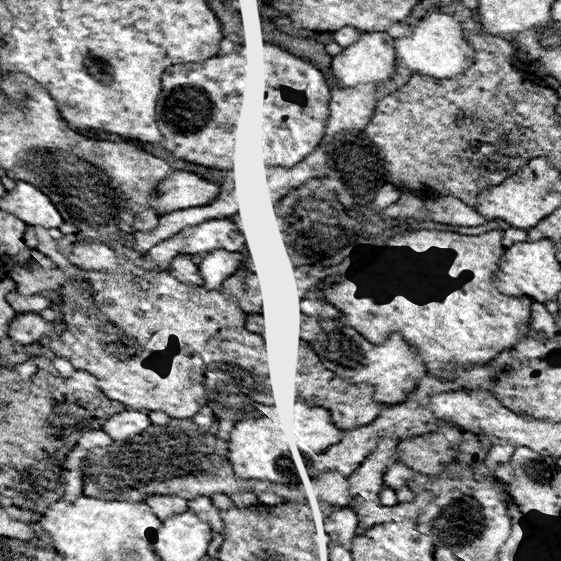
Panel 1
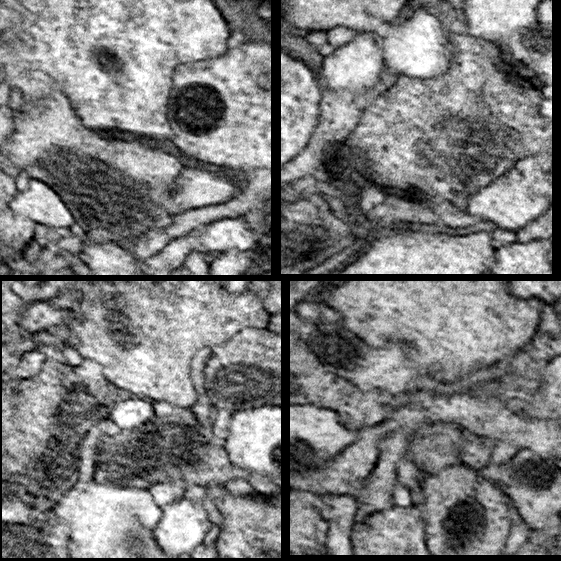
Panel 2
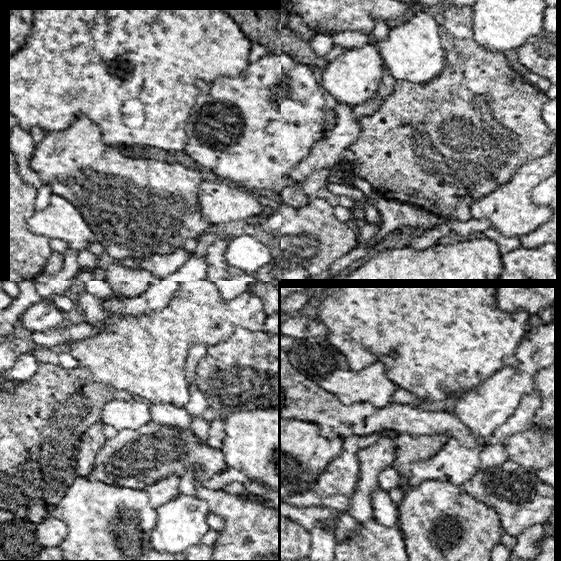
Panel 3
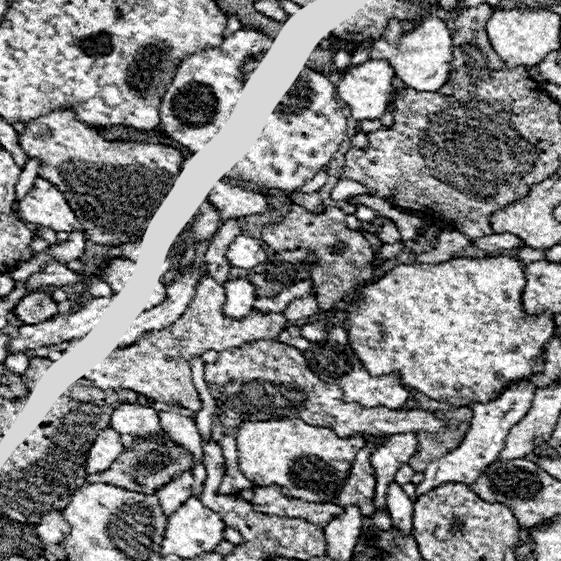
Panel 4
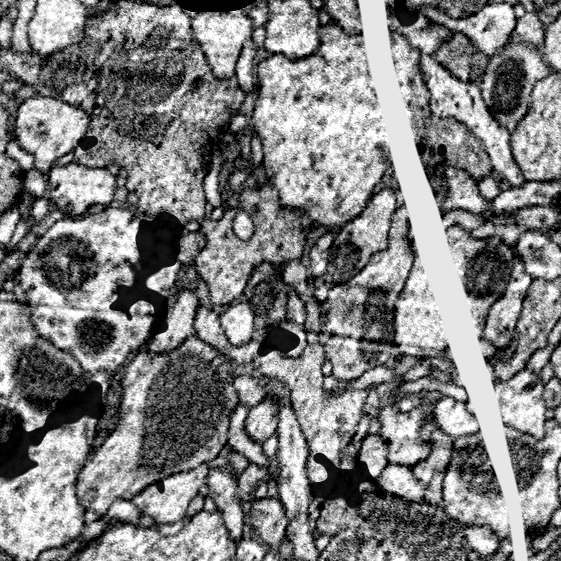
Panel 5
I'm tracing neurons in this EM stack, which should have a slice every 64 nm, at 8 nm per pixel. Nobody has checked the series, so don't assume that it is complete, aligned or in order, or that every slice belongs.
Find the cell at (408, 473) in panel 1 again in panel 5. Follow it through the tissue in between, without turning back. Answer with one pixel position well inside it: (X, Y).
(489, 187)

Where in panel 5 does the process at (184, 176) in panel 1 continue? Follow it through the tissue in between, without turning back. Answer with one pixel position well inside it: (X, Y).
(179, 325)

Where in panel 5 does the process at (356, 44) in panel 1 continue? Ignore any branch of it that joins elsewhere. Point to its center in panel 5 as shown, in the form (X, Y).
(74, 188)

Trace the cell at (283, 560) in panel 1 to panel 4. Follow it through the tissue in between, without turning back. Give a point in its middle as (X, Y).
(264, 536)

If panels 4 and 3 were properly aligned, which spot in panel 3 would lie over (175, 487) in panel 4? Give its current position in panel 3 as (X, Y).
(164, 479)

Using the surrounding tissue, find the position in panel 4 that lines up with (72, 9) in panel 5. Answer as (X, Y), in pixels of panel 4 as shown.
(536, 54)

